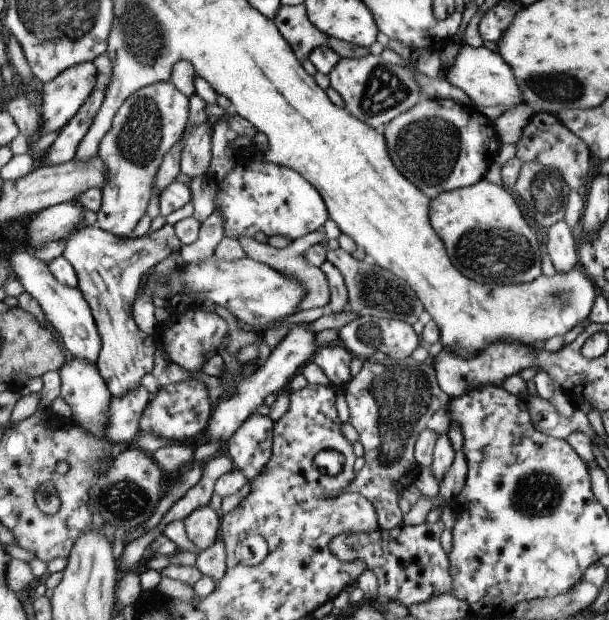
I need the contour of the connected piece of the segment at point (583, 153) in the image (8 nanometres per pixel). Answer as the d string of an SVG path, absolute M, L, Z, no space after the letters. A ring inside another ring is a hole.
M534 113L528 120L528 124L524 126L516 144L515 158L521 162L536 162L542 166L548 166L548 168L558 170L563 176L563 180L568 186L569 198L562 221L570 230L580 222L580 214L583 212L582 198L578 196L577 190L586 182L588 168L590 168L590 164L588 164L590 155L588 148L559 122L557 116L549 113Z

